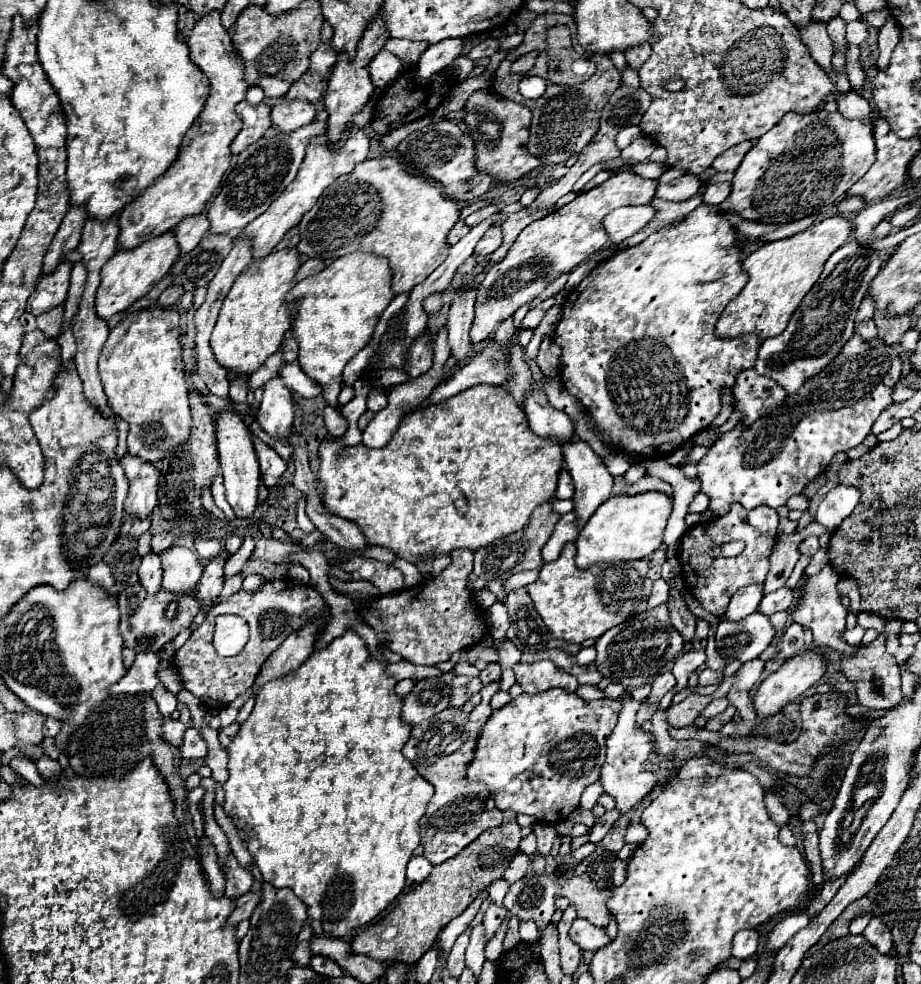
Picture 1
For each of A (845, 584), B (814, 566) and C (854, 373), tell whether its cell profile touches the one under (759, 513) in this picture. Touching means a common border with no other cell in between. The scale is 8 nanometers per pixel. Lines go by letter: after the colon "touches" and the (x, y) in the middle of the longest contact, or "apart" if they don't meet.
A: apart
B: apart
C: touches (746, 508)

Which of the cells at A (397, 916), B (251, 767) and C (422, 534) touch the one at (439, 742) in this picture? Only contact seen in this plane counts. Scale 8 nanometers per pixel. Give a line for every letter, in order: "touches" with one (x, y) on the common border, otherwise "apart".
A: touches (468, 844)
B: touches (423, 778)
C: apart

